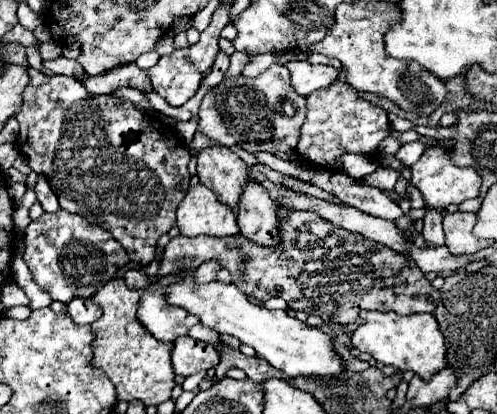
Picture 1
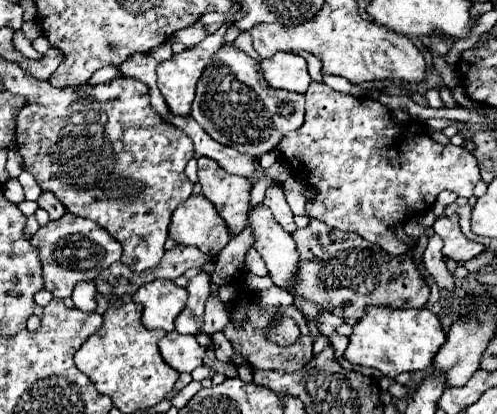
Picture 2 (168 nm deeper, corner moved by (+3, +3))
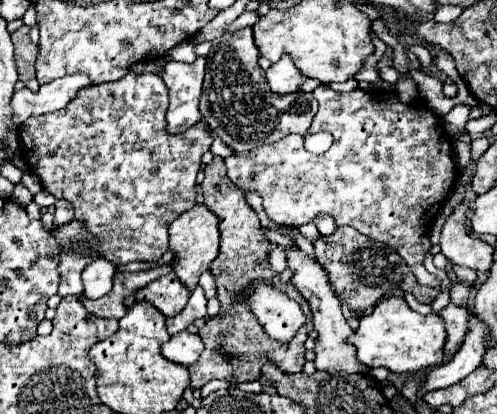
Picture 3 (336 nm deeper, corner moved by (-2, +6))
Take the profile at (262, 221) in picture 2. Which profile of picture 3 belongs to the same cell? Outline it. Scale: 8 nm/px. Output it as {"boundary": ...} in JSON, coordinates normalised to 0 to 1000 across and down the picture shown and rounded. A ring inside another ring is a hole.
{"boundary":[[[577,594],[573,599],[573,618],[577,618],[577,643],[590,652],[586,686],[622,729],[626,758],[630,758],[630,783],[634,783],[634,797],[642,807],[638,821],[634,821],[634,855],[638,855],[634,860],[634,884],[638,884],[638,894],[654,894],[654,899],[698,899],[698,903],[738,899],[738,884],[726,884],[718,874],[710,831],[698,826],[698,816],[710,807],[710,797],[698,783],[698,773],[690,768],[690,758],[686,758],[686,729],[670,710],[670,696],[662,691],[654,652],[630,623],[622,623],[606,599],[598,599],[598,594]]]}

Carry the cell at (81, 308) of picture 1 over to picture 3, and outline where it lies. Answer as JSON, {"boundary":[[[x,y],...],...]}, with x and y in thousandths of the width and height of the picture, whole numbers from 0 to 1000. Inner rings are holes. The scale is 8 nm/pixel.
{"boundary":[[[211,623],[187,628],[163,662],[167,691],[171,691],[171,705],[167,705],[171,720],[179,720],[179,725],[207,720],[223,700],[227,662],[231,662],[231,638],[227,633],[211,628]]]}

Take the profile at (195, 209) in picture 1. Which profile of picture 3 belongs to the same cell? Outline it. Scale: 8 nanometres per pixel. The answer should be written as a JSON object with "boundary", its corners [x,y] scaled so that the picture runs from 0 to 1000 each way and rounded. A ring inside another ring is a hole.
{"boundary":[[[392,493],[340,546],[340,594],[356,628],[352,662],[380,700],[388,700],[388,691],[396,691],[400,662],[412,657],[441,614],[441,527],[412,493]]]}

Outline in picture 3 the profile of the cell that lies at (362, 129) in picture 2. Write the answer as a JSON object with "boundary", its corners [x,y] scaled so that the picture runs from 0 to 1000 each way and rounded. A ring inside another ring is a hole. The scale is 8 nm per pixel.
{"boundary":[[[646,203],[630,217],[630,232],[642,242],[642,266],[630,285],[630,300],[622,304],[622,319],[666,319],[666,357],[654,372],[626,372],[610,357],[606,324],[581,324],[553,348],[453,382],[461,435],[489,459],[517,459],[529,478],[537,522],[553,541],[602,551],[626,536],[638,517],[666,517],[678,546],[710,546],[726,565],[795,599],[795,609],[835,662],[839,681],[851,681],[855,691],[879,691],[883,671],[863,662],[851,643],[855,609],[867,599],[859,556],[887,493],[895,493],[903,478],[903,464],[911,459],[924,425],[911,386],[911,357],[891,314],[887,285],[867,266],[843,266],[835,256],[807,251],[795,222],[742,222],[726,213],[710,222],[670,222]]]}

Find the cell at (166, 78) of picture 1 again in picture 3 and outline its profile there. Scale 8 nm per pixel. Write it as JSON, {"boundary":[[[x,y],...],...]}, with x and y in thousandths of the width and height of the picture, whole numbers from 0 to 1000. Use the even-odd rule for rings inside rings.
{"boundary":[[[396,140],[384,155],[336,150],[328,193],[340,217],[336,314],[344,324],[372,319],[380,304],[404,290],[400,232],[408,208],[412,140]]]}

